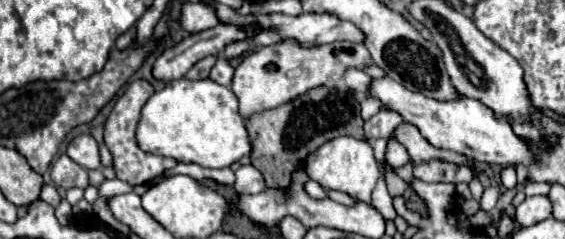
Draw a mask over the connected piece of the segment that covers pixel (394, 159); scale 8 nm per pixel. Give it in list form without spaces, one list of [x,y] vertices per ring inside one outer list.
[[[390,138],[390,140],[388,140],[386,162],[388,162],[392,168],[400,168],[400,166],[404,166],[404,164],[410,162],[408,150],[406,150],[406,148],[396,140],[396,138]]]

